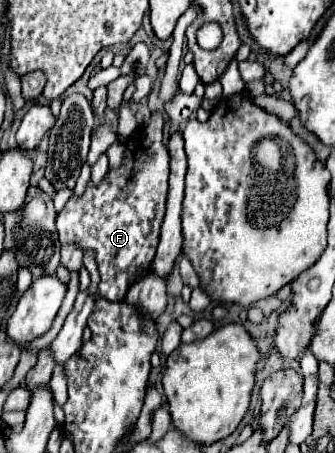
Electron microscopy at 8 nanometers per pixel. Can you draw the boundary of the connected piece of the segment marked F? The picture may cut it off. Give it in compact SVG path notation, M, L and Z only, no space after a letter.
M152 112L148 126L134 130L126 142L126 154L118 168L108 168L108 174L94 184L86 184L82 196L72 194L60 216L56 230L60 244L74 244L92 250L96 256L100 284L98 294L110 302L122 302L128 288L150 270L160 240L160 224L166 210L168 194L168 148L162 142L164 114Z

